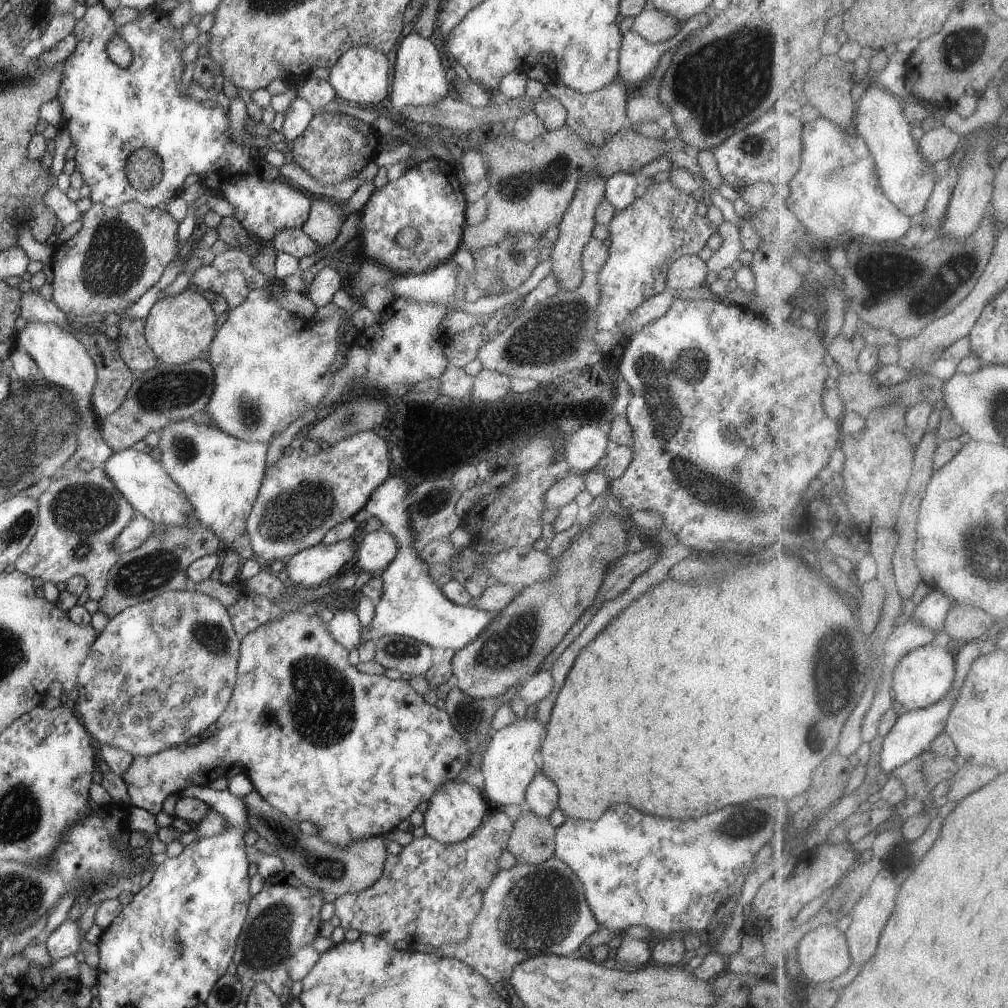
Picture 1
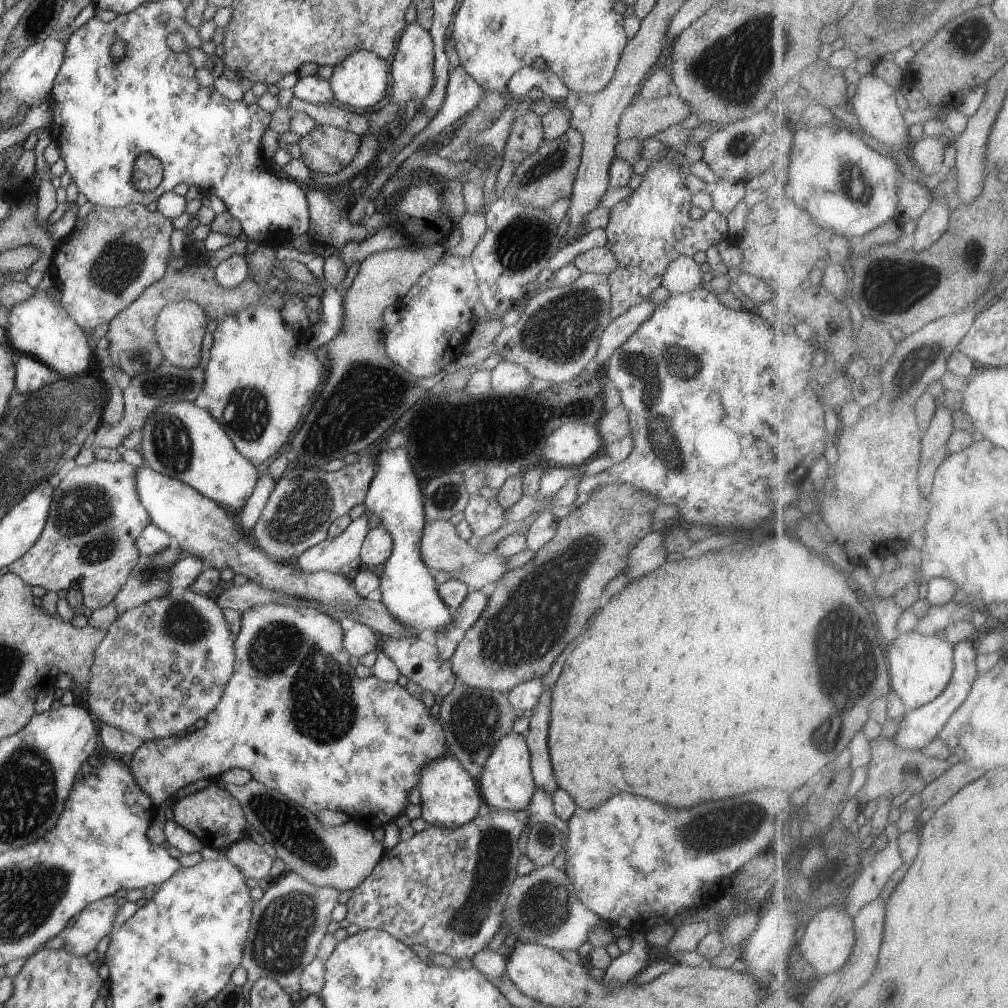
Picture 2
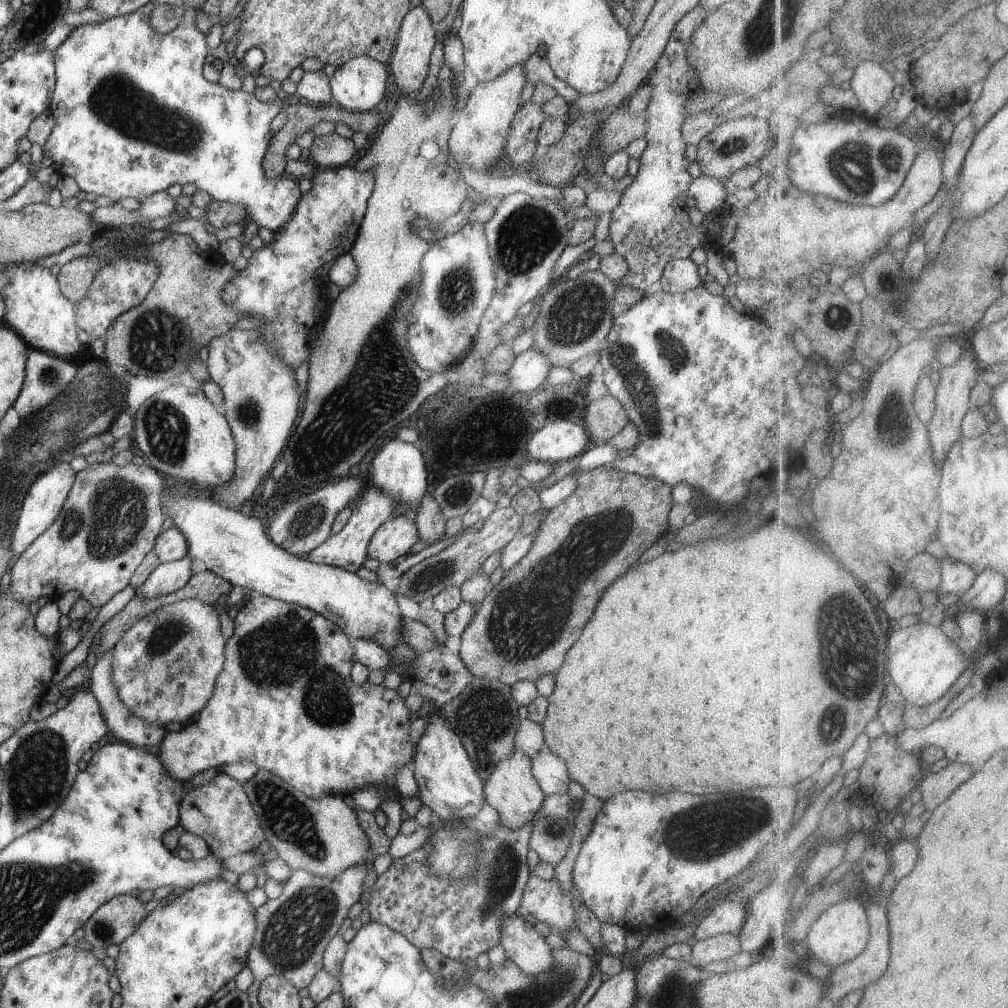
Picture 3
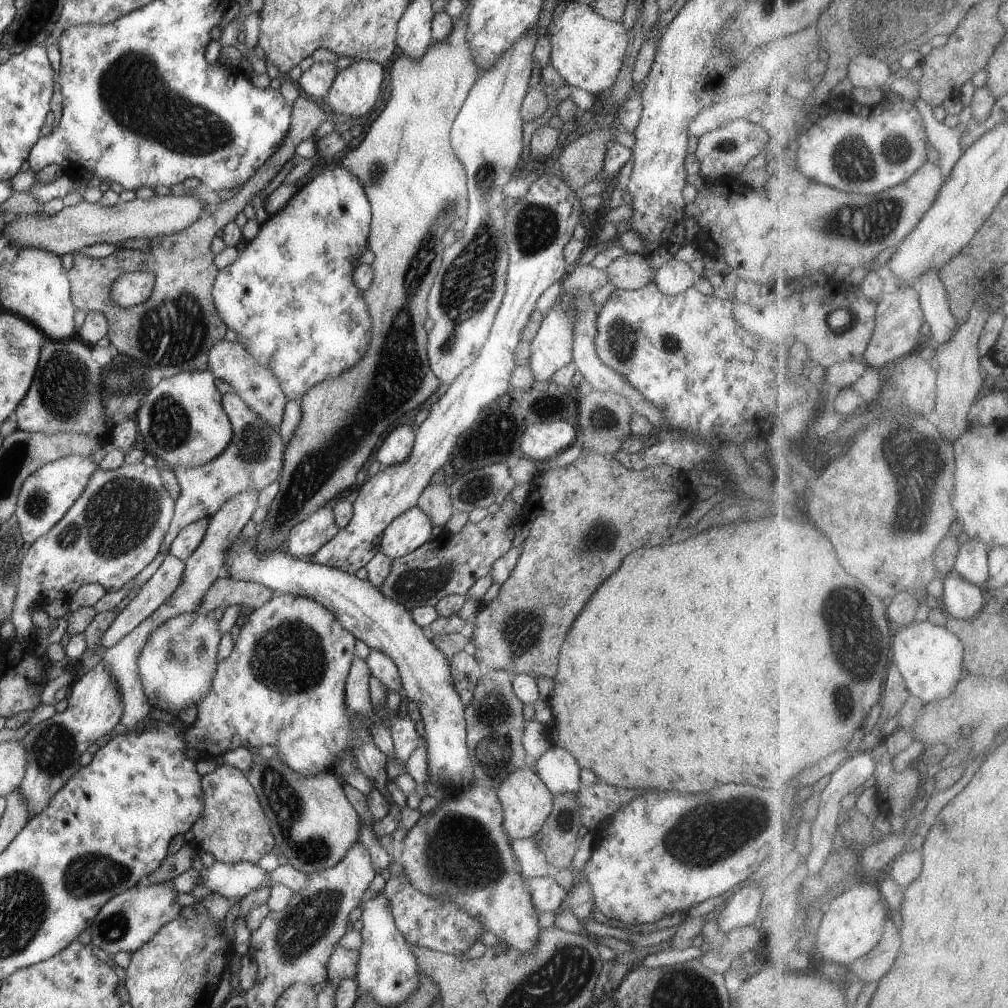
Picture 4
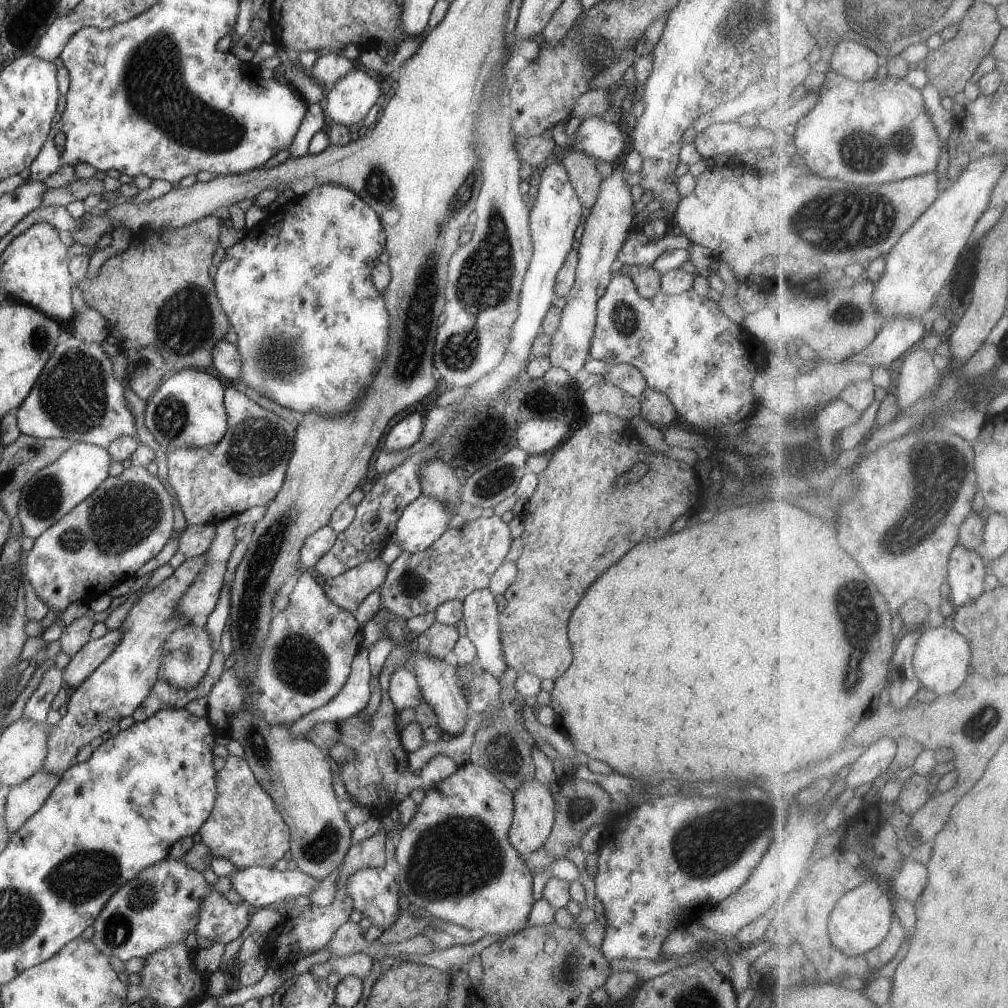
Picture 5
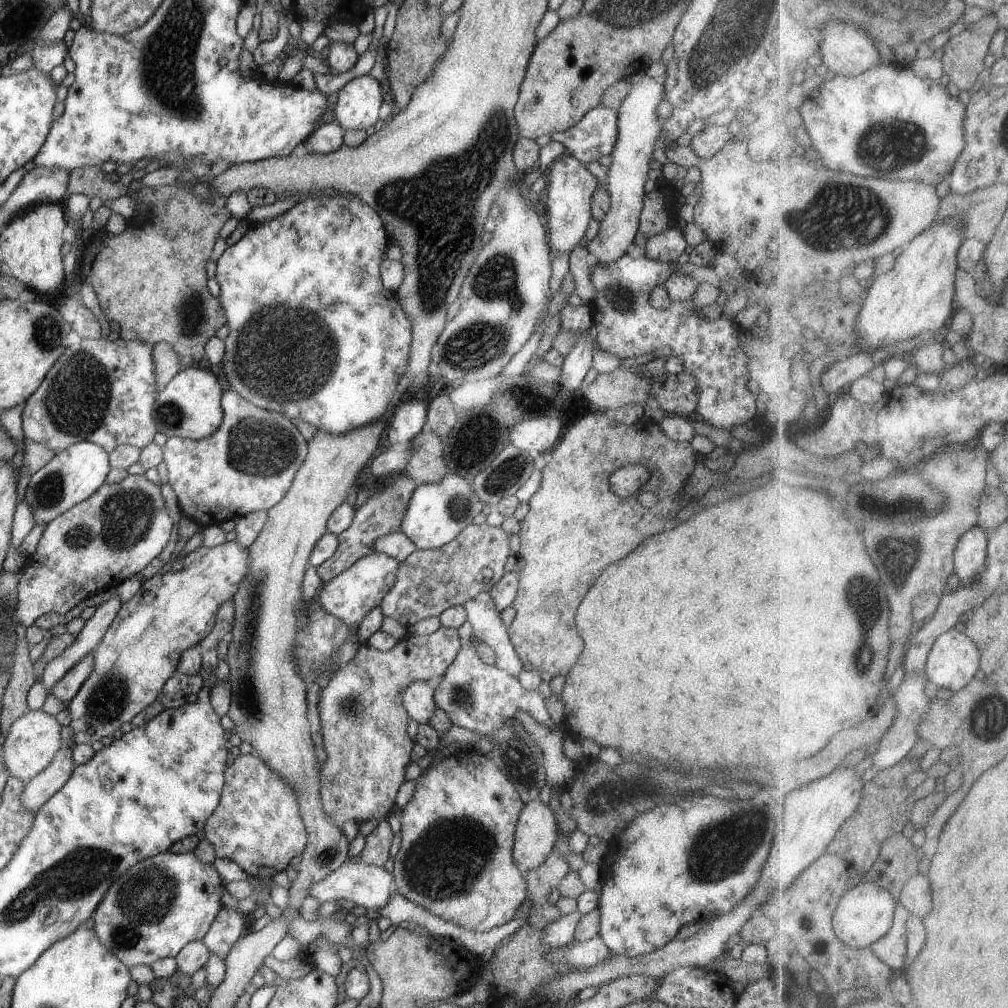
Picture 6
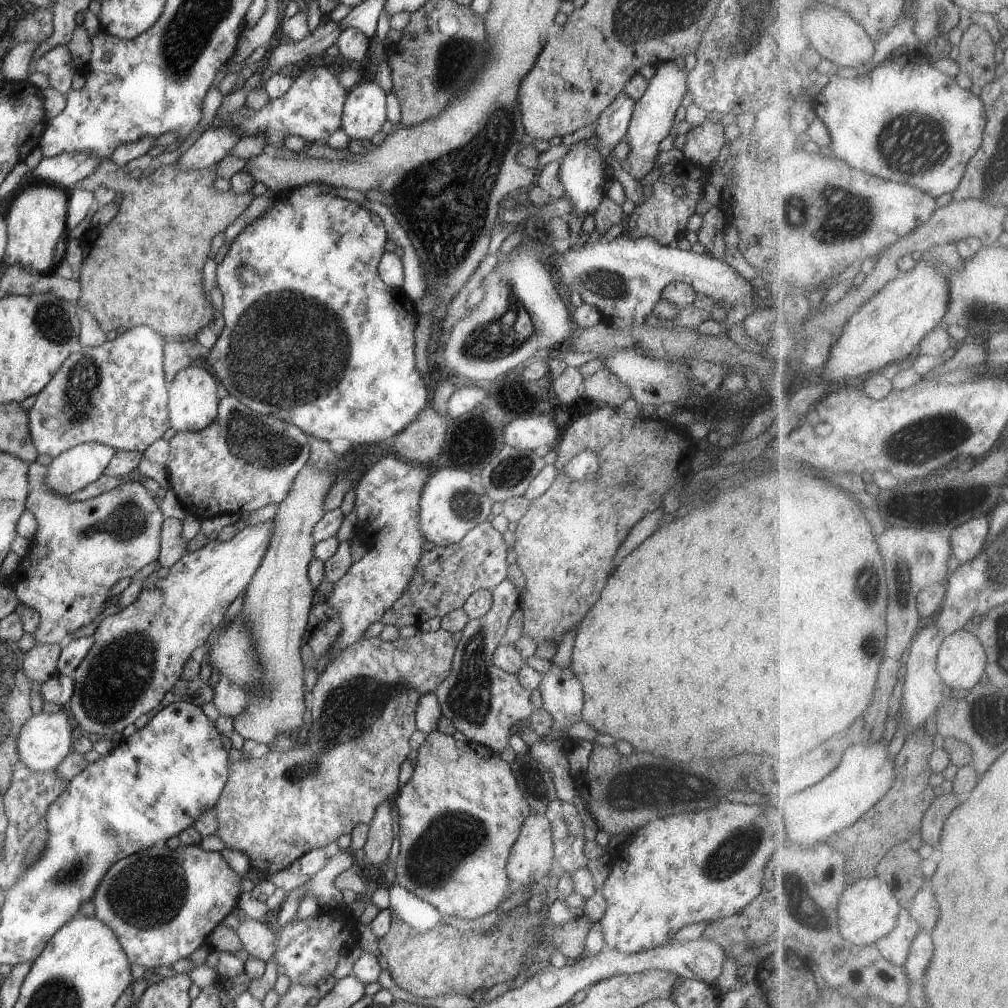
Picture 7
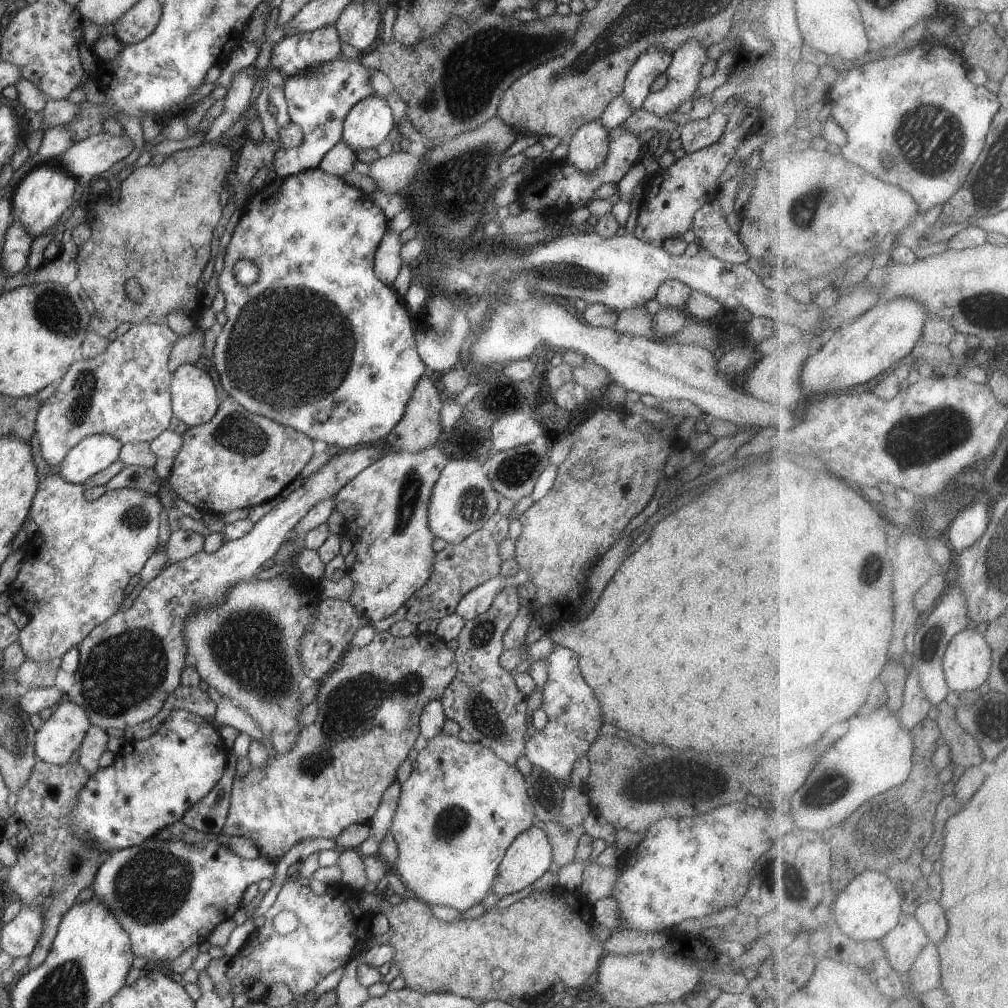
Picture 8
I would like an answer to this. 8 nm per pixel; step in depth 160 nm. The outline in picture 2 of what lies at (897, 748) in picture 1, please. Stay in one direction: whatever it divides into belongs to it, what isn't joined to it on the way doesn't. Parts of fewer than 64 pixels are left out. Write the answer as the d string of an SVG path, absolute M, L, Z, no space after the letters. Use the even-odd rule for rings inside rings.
M976 638L959 642L955 646L955 661L957 664L955 676L948 688L935 701L919 709L910 710L902 720L900 732L895 741L907 749L924 750L947 725L947 722L953 717L953 714L968 700L972 692L974 683L981 675L978 670L978 650L979 641Z

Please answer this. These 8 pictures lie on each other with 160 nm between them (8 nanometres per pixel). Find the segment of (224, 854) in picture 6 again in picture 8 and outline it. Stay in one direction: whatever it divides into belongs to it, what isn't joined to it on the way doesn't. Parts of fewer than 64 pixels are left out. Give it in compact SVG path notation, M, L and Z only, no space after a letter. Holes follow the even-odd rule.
M388 631L375 633L373 640L362 648L350 646L341 658L338 666L326 676L321 678L321 687L316 696L318 704L318 715L313 724L301 728L298 740L289 753L270 757L268 764L262 769L252 769L245 778L235 779L230 793L229 813L227 814L221 834L231 837L243 836L254 841L262 857L272 862L280 860L286 852L297 842L305 838L335 839L342 830L351 824L369 823L374 816L384 791L397 780L396 771L398 767L410 754L419 734L419 718L424 707L432 701L440 700L444 691L451 685L457 673L457 662L455 652L446 647L446 642L438 638L435 633L422 634L420 632L407 637L395 637Z

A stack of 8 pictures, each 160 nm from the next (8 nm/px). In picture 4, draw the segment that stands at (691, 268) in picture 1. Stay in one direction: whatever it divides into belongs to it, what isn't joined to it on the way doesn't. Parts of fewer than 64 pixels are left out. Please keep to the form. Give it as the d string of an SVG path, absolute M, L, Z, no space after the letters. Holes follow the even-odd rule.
M676 259L655 269L652 281L662 294L678 295L694 287L698 275L689 264Z

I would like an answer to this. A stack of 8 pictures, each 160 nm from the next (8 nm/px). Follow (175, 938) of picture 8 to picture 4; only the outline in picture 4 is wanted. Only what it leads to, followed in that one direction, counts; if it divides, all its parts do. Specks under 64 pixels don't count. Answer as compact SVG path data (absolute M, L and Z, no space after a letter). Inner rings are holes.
M170 881L140 883L105 902L89 926L92 934L90 945L113 955L117 952L136 952L164 925L181 916L182 907L177 901L177 894L180 893L170 884Z

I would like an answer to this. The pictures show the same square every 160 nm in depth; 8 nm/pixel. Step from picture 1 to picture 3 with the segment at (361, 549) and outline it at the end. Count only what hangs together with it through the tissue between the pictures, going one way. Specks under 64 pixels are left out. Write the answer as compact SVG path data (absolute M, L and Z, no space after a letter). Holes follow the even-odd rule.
M414 514L396 516L384 522L368 544L368 559L376 560L378 564L394 562L420 540L416 530Z

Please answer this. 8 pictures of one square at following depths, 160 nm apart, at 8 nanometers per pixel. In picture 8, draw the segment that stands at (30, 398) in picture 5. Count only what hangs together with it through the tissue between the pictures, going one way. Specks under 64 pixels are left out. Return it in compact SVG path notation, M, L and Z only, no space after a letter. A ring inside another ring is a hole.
M166 323L133 325L128 332L118 335L106 350L94 358L79 356L66 371L52 396L41 404L35 420L35 435L40 450L49 465L56 466L66 454L84 437L96 433L108 433L127 442L154 440L161 432L170 428L173 415L171 407L171 380L173 372L168 366L169 356L181 336Z

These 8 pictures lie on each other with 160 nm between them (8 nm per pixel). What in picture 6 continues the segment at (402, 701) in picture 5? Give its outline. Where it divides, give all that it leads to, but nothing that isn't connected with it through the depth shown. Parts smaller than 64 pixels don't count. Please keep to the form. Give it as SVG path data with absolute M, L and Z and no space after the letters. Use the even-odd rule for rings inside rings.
M424 681L411 682L403 692L403 703L409 717L420 725L427 724L434 714L436 703L435 690Z

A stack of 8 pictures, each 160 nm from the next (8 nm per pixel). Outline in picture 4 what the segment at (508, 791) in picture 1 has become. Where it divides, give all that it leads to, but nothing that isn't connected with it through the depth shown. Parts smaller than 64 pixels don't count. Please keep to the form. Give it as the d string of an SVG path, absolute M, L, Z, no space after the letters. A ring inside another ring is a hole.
M526 766L512 770L512 774L508 774L496 790L503 806L503 827L506 834L512 841L532 839L552 812L554 794L548 790L537 774Z

